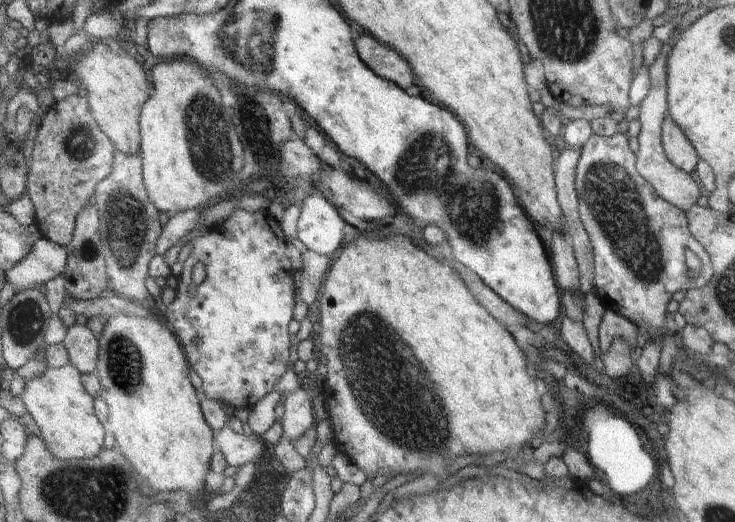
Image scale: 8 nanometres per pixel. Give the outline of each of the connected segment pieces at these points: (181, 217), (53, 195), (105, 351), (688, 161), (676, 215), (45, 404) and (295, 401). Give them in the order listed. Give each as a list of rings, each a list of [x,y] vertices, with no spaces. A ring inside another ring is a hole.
[[[190,209],[178,214],[171,215],[166,226],[162,226],[162,234],[156,243],[156,252],[164,257],[169,250],[183,235],[193,229],[199,228],[200,212]]]
[[[78,94],[47,108],[37,125],[33,154],[27,193],[36,205],[34,224],[42,237],[66,247],[73,240],[77,214],[93,201],[97,184],[113,171],[116,148],[96,126],[86,98]]]
[[[118,314],[118,316],[114,316],[114,318],[108,318],[104,332],[102,332],[102,336],[99,339],[101,350],[97,360],[97,375],[101,386],[100,395],[106,400],[106,404],[108,404],[108,430],[110,430],[110,434],[114,436],[118,450],[120,450],[120,452],[126,452],[126,460],[130,460],[130,464],[134,464],[134,468],[138,468],[138,476],[142,476],[142,480],[148,482],[154,490],[158,490],[158,492],[170,492],[172,496],[168,496],[168,498],[194,498],[192,496],[193,494],[200,494],[200,490],[204,490],[204,476],[208,474],[210,458],[212,458],[212,454],[215,453],[215,446],[212,446],[212,429],[208,426],[204,416],[202,416],[196,390],[194,390],[192,384],[190,384],[190,378],[188,378],[189,362],[186,362],[178,340],[176,340],[176,338],[172,336],[172,332],[164,326],[164,320],[162,318],[149,319],[140,316],[124,316],[124,314]]]
[[[666,116],[662,123],[662,141],[670,161],[678,168],[694,174],[695,166],[698,164],[699,156],[690,144],[690,140],[674,122],[670,116]]]
[[[592,134],[580,153],[576,165],[576,196],[580,220],[588,233],[594,250],[594,291],[600,304],[606,309],[622,314],[635,325],[648,324],[649,340],[664,340],[670,328],[671,313],[666,312],[668,302],[676,290],[704,288],[713,280],[714,270],[709,253],[690,233],[685,212],[657,195],[656,189],[638,170],[634,170],[634,152],[628,148],[624,134],[604,137]],[[688,248],[701,259],[700,272],[688,277],[684,254]]]
[[[74,365],[46,368],[42,376],[26,382],[22,397],[49,451],[60,460],[94,458],[102,450],[104,430],[97,417],[95,401]]]
[[[301,384],[294,390],[284,394],[282,403],[284,414],[281,418],[282,432],[288,440],[298,440],[310,426],[314,424],[314,413],[308,394],[302,390]]]

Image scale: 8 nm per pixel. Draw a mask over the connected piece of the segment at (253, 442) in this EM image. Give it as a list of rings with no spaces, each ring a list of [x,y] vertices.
[[[229,424],[215,435],[215,444],[228,462],[228,466],[240,468],[242,464],[265,458],[266,442],[261,435],[239,434],[234,432]]]

